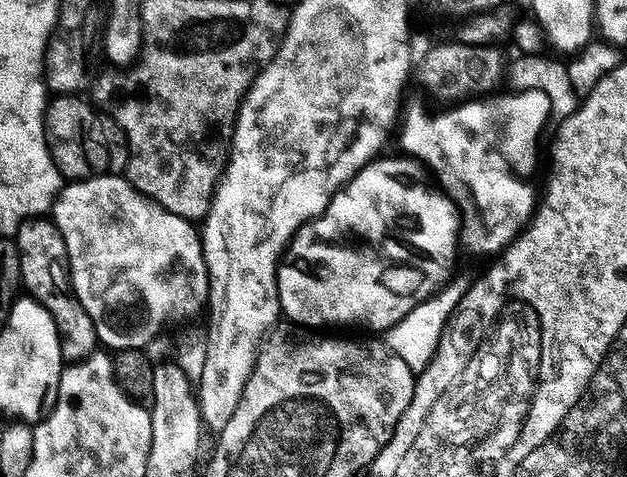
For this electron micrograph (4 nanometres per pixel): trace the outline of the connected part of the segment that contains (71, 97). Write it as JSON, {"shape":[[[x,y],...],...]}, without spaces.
{"shape":[[[58,94],[47,103],[46,111],[42,117],[42,125],[46,131],[46,145],[50,151],[50,157],[58,171],[67,181],[90,180],[94,176],[101,176],[107,171],[110,164],[110,144],[106,141],[106,132],[98,121],[99,113],[95,105],[89,99],[81,100],[78,94]]]}

